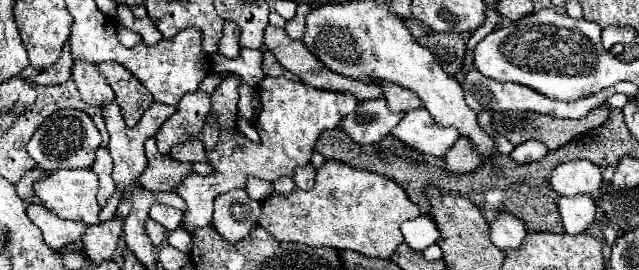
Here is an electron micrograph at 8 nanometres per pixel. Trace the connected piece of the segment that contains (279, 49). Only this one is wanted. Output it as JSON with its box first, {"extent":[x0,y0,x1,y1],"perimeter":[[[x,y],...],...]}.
{"extent":[264,25,384,101],"perimeter":[[[266,25],[266,29],[264,29],[264,47],[268,49],[268,51],[272,51],[274,53],[274,57],[278,59],[278,63],[284,67],[284,69],[288,69],[290,73],[294,73],[294,75],[298,75],[300,77],[300,81],[302,83],[306,83],[306,85],[310,85],[310,87],[316,87],[316,89],[330,89],[330,91],[340,91],[340,93],[344,93],[344,91],[350,91],[352,95],[356,95],[356,99],[358,101],[366,101],[366,99],[378,99],[378,97],[384,97],[384,91],[382,91],[382,87],[378,85],[378,83],[366,83],[366,81],[358,81],[358,79],[350,79],[350,77],[340,77],[338,73],[334,73],[334,71],[328,71],[308,49],[306,49],[306,45],[302,43],[302,41],[294,41],[294,39],[290,39],[288,35],[286,35],[286,31],[284,29],[278,29],[278,27],[274,27],[274,25]]]}

